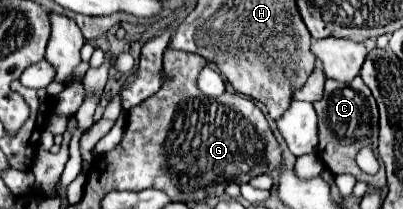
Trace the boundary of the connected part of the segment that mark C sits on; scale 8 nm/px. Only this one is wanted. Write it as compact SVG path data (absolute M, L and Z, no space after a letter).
M355 78L351 84L327 80L323 98L319 102L313 102L313 106L319 118L317 154L325 162L325 166L333 174L353 174L357 180L367 182L373 188L385 188L387 186L385 174L369 176L355 162L355 156L363 146L377 152L377 138L379 138L379 112L377 112L375 98L371 90L365 86L365 82L361 78Z

